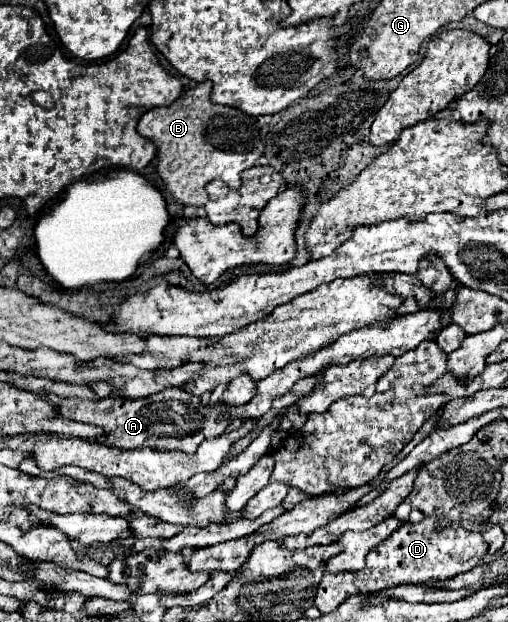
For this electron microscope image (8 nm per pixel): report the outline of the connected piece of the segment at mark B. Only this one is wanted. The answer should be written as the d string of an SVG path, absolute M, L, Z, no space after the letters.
M210 80L188 88L174 104L164 108L150 108L138 120L138 134L152 140L158 152L158 174L166 190L180 204L204 206L208 202L206 184L220 178L230 188L240 186L240 174L254 166L264 154L264 144L258 134L256 118L238 108L210 102Z

